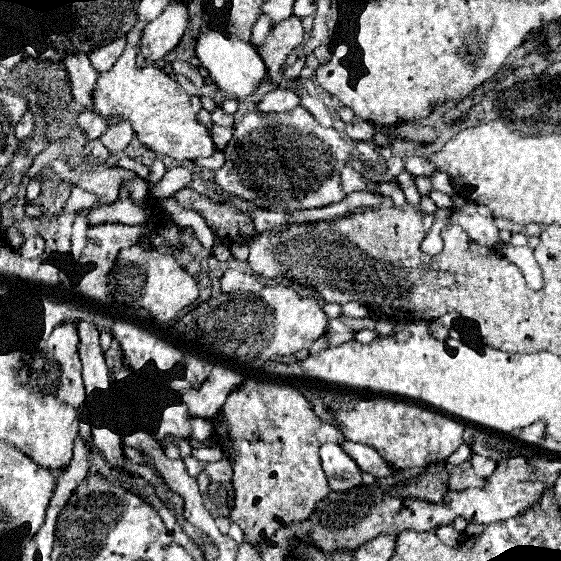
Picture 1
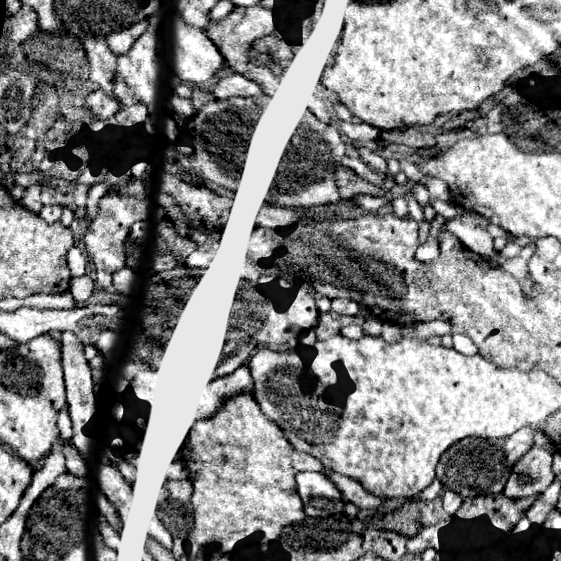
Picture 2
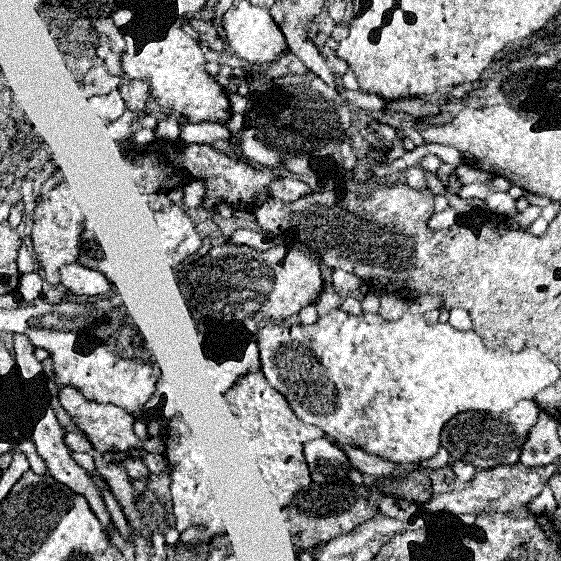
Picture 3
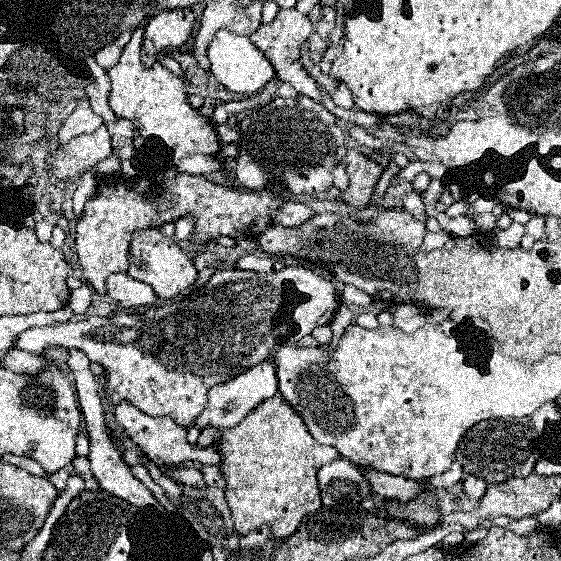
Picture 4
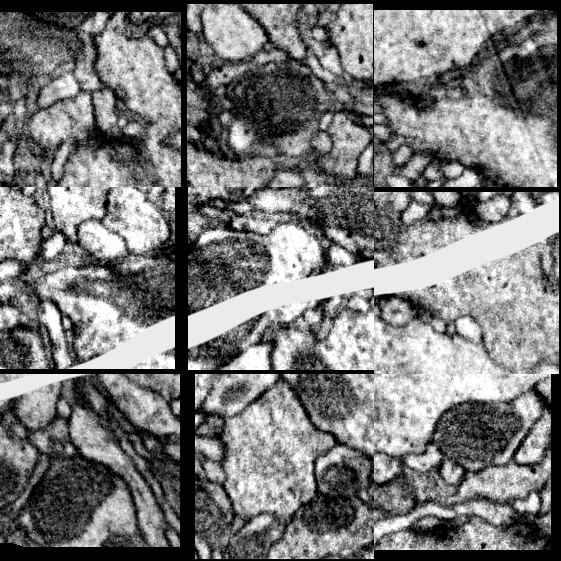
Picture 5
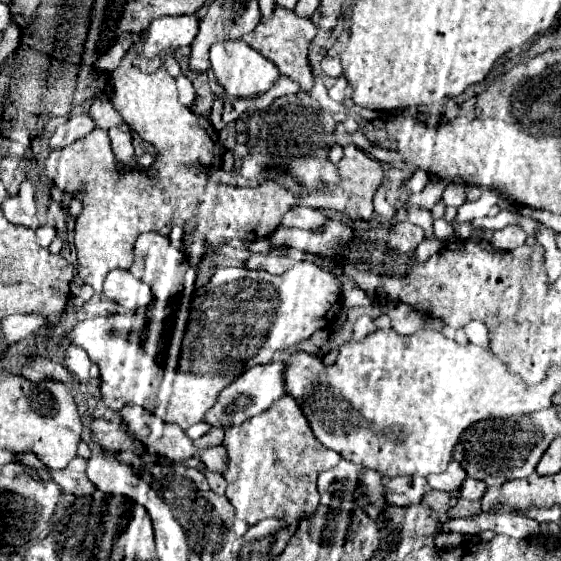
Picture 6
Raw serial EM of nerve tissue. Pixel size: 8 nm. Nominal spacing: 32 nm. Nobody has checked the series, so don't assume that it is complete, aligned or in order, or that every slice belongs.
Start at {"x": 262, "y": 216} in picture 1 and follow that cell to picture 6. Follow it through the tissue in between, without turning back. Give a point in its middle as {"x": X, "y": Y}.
{"x": 299, "y": 216}

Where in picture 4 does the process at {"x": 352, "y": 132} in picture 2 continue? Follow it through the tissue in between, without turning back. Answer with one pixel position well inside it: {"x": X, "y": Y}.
{"x": 366, "y": 120}

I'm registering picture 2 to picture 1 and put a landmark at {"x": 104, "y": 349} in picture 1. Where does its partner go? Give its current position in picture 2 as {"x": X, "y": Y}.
{"x": 89, "y": 358}

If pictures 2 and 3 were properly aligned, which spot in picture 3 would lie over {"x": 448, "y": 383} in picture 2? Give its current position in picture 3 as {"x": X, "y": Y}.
{"x": 441, "y": 358}

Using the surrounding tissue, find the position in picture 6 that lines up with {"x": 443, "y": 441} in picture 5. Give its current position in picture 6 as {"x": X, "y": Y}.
{"x": 464, "y": 458}

